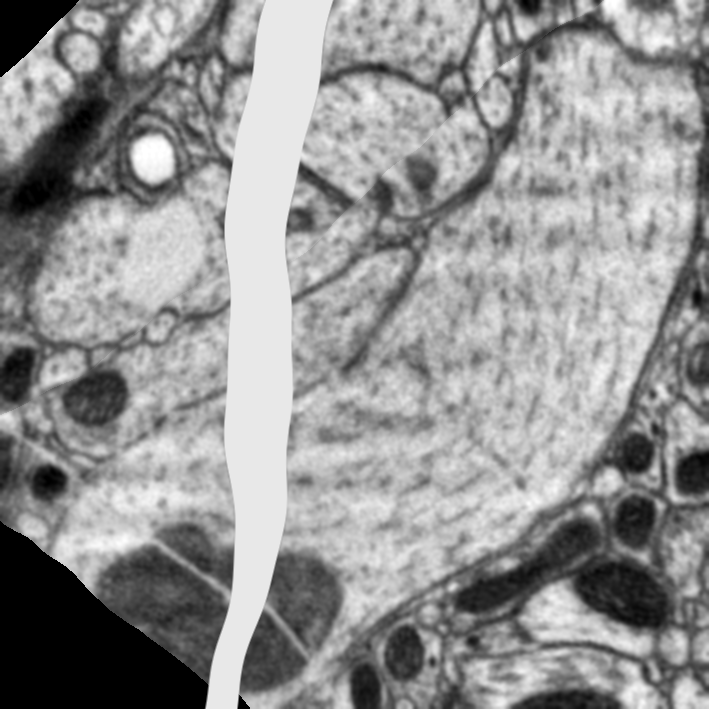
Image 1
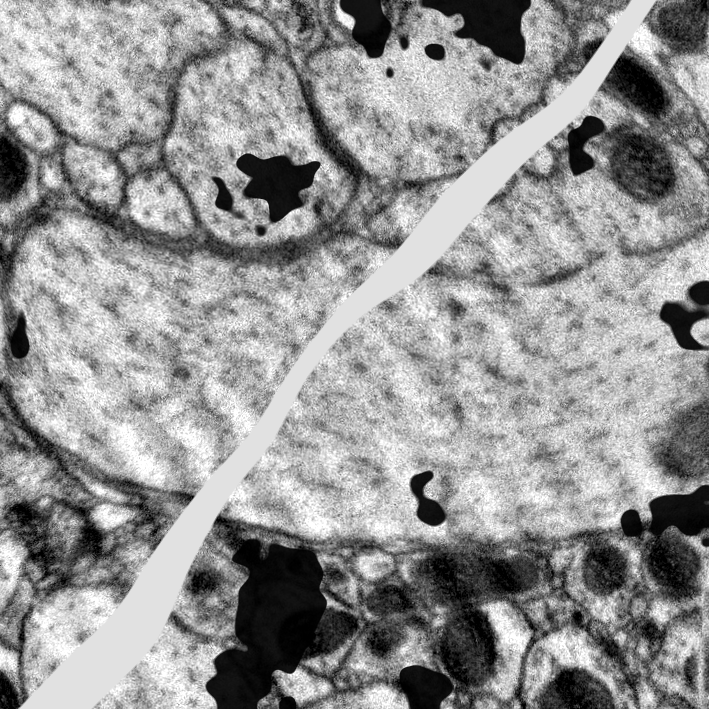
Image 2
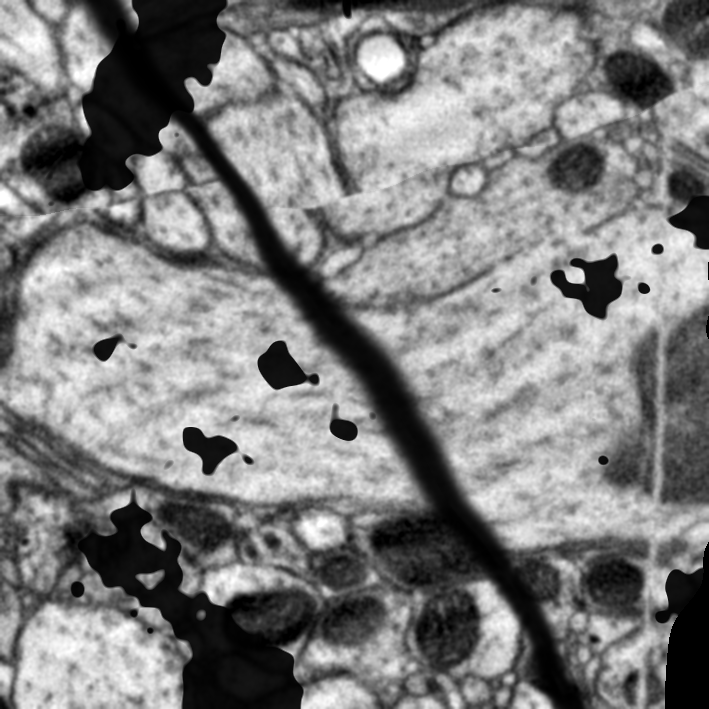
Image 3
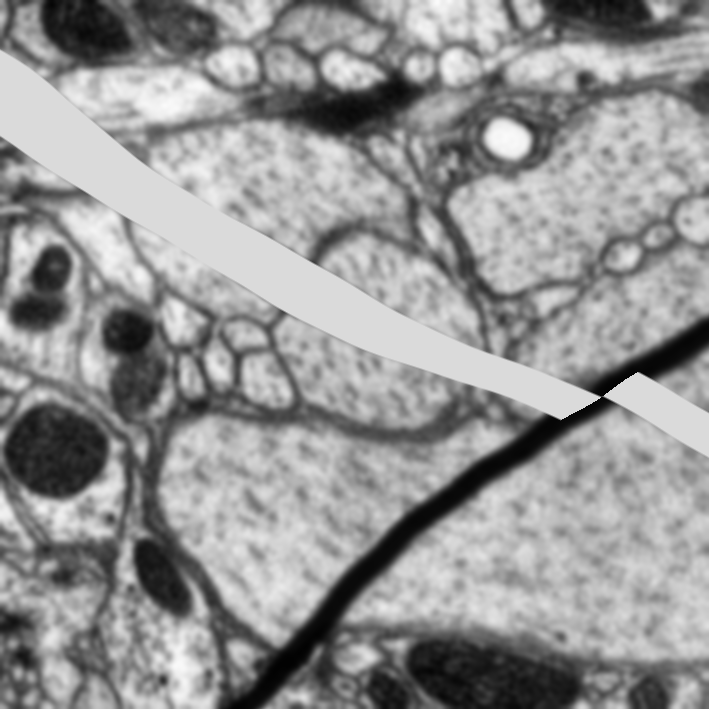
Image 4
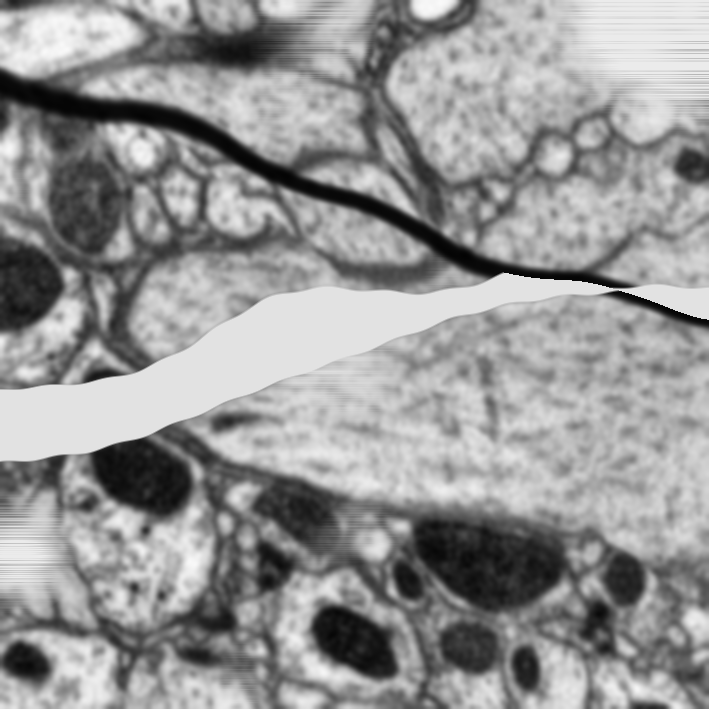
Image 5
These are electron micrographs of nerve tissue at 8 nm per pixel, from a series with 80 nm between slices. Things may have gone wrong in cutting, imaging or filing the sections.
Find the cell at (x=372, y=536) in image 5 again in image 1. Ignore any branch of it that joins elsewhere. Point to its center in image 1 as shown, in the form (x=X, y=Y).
(x=609, y=478)

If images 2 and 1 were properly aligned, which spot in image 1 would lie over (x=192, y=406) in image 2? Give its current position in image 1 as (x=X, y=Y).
(x=596, y=238)

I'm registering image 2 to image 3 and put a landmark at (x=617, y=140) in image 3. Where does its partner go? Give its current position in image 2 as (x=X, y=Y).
(x=675, y=142)

